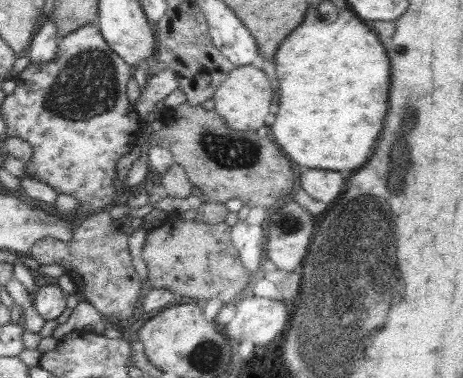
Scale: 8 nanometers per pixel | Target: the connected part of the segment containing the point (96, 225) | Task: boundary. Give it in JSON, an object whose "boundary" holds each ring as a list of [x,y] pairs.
{"boundary":[[[99,211],[89,214],[74,230],[71,242],[43,239],[31,247],[31,258],[41,265],[57,268],[66,273],[77,288],[82,299],[87,300],[105,318],[126,320],[137,314],[146,286],[131,264],[128,246],[129,230],[113,227],[109,213]]]}

